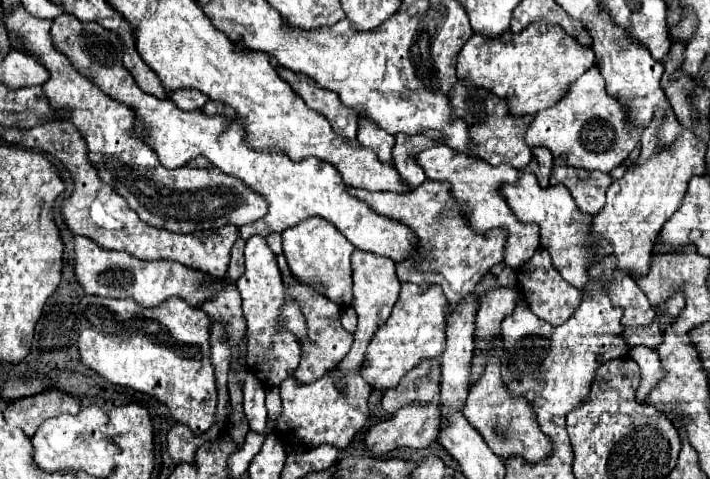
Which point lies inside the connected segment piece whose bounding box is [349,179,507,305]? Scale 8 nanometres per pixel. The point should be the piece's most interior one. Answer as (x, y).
(452, 255)

